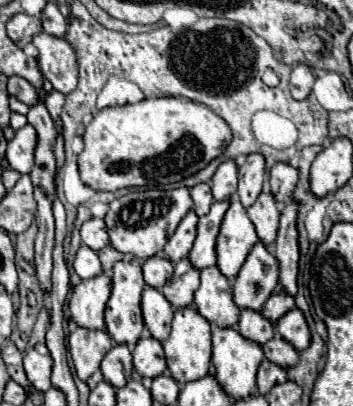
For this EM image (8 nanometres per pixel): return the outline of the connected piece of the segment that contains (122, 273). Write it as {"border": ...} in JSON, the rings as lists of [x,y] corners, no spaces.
{"border":[[[122,259],[114,265],[112,275],[112,295],[106,305],[106,331],[114,339],[114,343],[124,343],[128,347],[134,347],[134,343],[140,339],[144,331],[144,319],[140,309],[140,295],[144,289],[144,277],[142,267],[136,259]]]}

